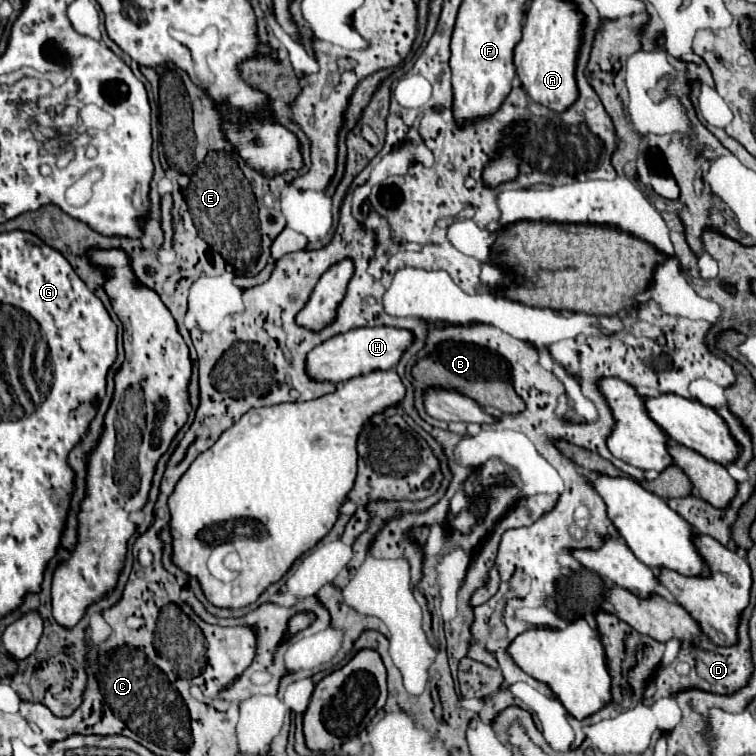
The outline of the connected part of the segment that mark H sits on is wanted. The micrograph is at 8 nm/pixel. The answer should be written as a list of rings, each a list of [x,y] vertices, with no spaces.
[[[361,327],[343,335],[335,335],[307,353],[305,373],[313,381],[329,381],[333,385],[345,383],[353,377],[373,373],[377,369],[387,371],[399,363],[401,353],[411,345],[411,333],[395,327]]]

